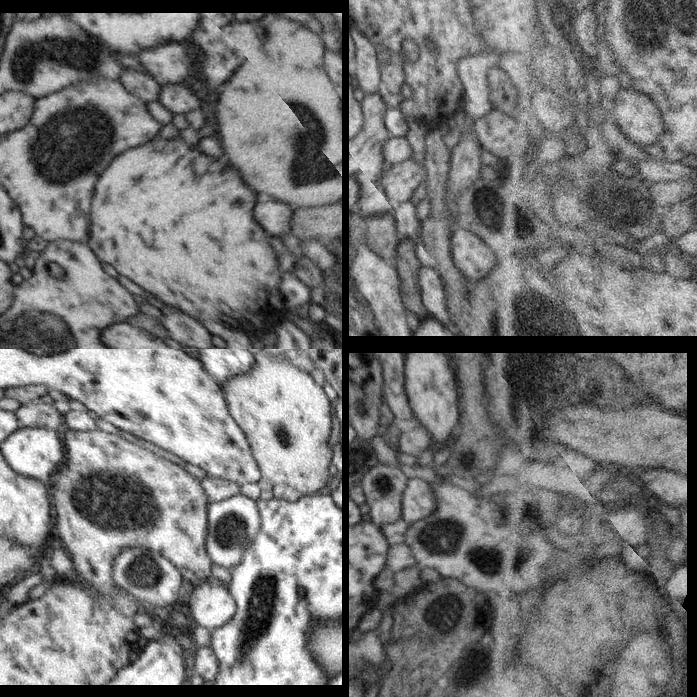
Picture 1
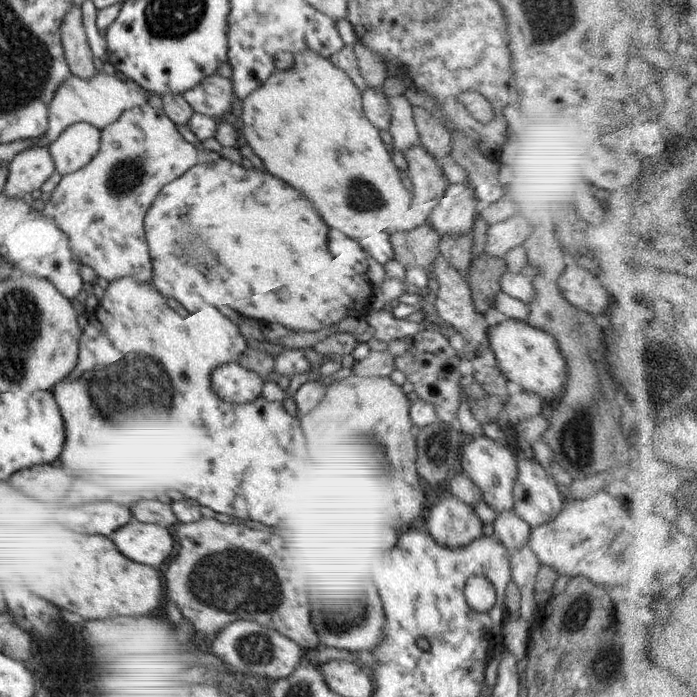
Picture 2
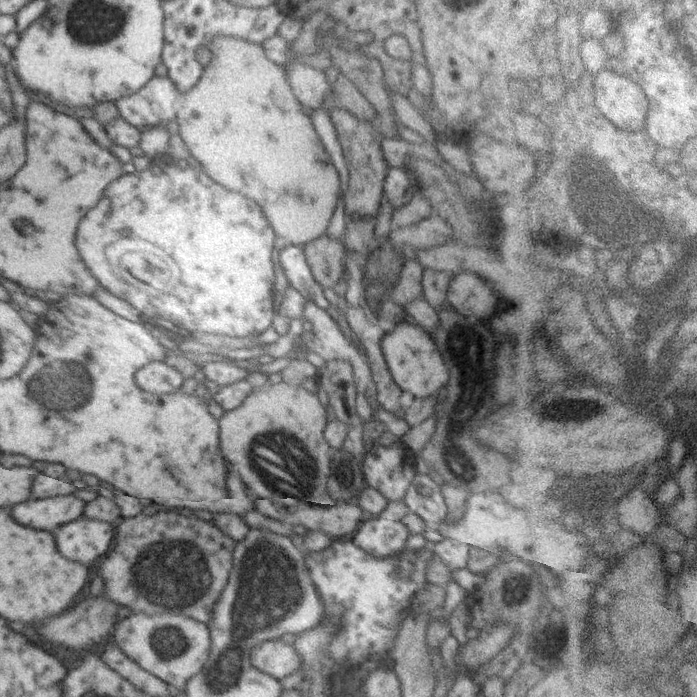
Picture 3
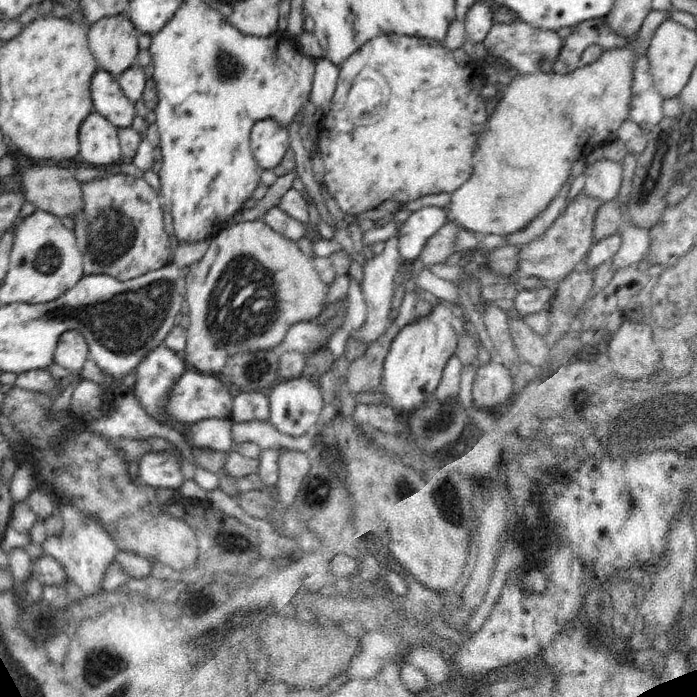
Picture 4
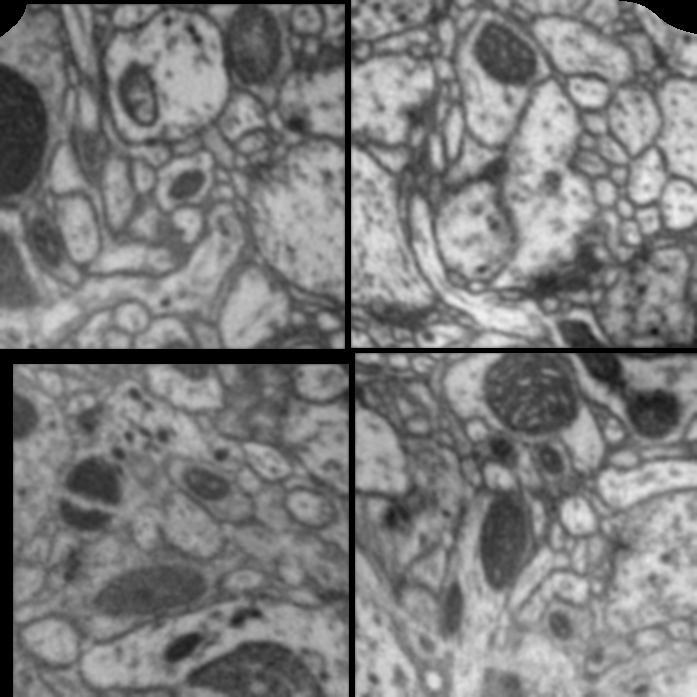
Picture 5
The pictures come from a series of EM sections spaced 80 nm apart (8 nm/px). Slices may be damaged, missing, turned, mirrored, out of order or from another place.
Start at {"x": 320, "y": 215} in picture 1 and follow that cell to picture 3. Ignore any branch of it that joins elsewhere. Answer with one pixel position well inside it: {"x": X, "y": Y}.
{"x": 327, "y": 259}

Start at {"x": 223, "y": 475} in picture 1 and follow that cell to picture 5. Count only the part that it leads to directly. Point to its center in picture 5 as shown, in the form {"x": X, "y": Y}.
{"x": 550, "y": 198}

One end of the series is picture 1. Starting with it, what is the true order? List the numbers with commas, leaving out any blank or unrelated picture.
1, 2, 3, 4, 5

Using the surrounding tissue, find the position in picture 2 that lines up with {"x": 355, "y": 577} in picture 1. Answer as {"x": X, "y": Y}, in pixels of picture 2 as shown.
{"x": 485, "y": 603}

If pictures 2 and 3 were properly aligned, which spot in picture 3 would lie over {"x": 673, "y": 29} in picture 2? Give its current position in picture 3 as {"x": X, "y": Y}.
{"x": 567, "y": 5}

